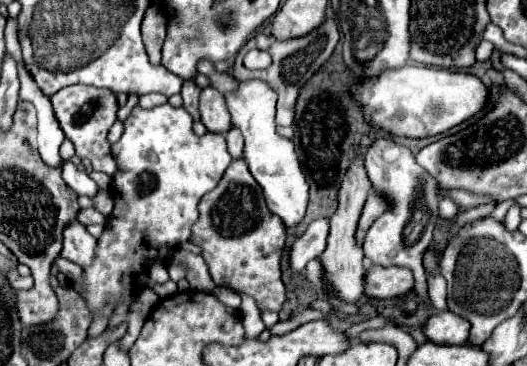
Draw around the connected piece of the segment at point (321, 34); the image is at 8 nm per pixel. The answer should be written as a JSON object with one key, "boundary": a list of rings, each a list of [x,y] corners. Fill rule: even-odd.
{"boundary":[[[325,19],[325,23],[321,27],[317,27],[313,33],[299,37],[299,39],[289,39],[289,41],[277,41],[273,37],[267,37],[263,33],[257,33],[255,37],[251,37],[245,47],[237,53],[235,63],[233,63],[233,77],[239,81],[249,81],[249,79],[261,79],[265,81],[275,93],[277,93],[277,125],[291,125],[295,119],[295,101],[299,97],[301,87],[325,65],[325,61],[331,57],[331,53],[335,51],[335,45],[339,41],[339,29],[335,25],[333,19]],[[251,49],[263,49],[269,51],[273,57],[273,63],[269,69],[265,71],[249,71],[243,65],[243,55]]]}

